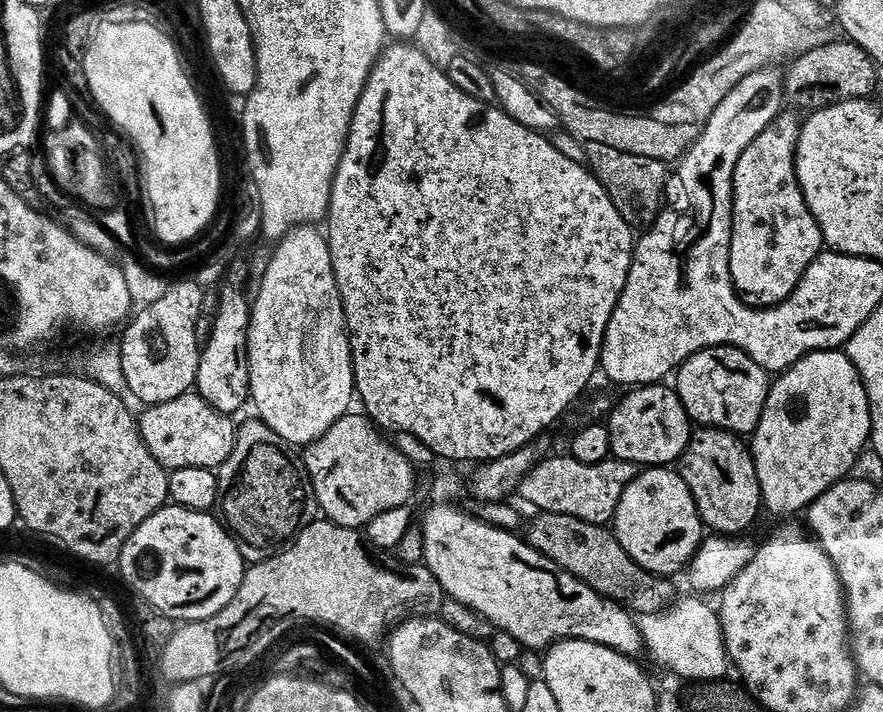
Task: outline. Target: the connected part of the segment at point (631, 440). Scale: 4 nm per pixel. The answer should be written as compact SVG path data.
M658 383L636 386L629 392L632 393L617 402L616 409L611 409L606 420L612 456L624 460L629 466L640 464L644 468L658 468L675 465L694 438L694 422L688 417L675 387Z

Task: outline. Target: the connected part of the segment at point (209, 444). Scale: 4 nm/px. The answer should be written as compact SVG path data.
M193 390L173 401L145 407L138 416L140 433L154 458L163 468L177 472L183 468L218 470L234 454L238 424L231 415L214 410Z

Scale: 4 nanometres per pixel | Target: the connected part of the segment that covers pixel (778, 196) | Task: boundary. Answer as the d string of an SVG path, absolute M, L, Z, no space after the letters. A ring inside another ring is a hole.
M784 110L777 116L776 121L758 138L754 140L752 145L746 150L746 154L742 154L742 158L736 167L736 178L733 184L734 201L732 204L732 281L736 283L737 293L741 297L746 298L747 303L752 306L775 306L783 300L788 300L790 294L794 294L794 290L798 286L798 282L802 282L802 278L806 274L806 270L810 270L810 266L816 261L821 252L825 251L824 231L820 229L820 223L814 218L811 208L808 207L808 199L804 196L804 187L800 185L800 175L796 172L796 148L800 145L800 133L802 131L801 117L796 117L789 110Z

